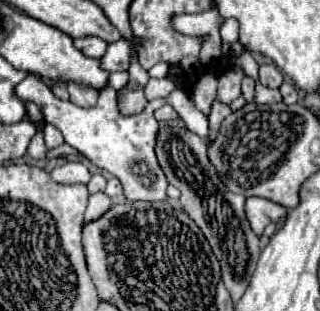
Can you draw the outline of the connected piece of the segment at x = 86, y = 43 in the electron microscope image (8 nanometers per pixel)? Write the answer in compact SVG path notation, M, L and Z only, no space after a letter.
M81 37L81 39L75 39L73 45L85 55L85 57L91 57L91 59L99 59L105 49L107 49L107 43L99 37Z

